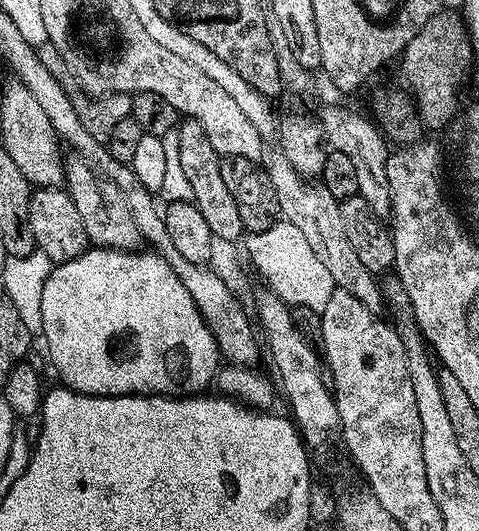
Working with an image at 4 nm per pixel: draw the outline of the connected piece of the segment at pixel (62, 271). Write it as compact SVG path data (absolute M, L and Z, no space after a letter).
M89 248L81 256L68 262L58 263L52 269L41 297L41 320L43 321L42 340L47 341L47 354L59 373L64 387L75 390L78 394L95 394L99 398L116 398L122 394L161 394L169 398L185 398L199 396L204 393L206 386L210 387L215 381L215 373L221 365L221 355L217 340L211 328L207 326L197 304L185 290L185 285L177 278L162 255L156 252L139 254L135 250L105 250L102 248Z

